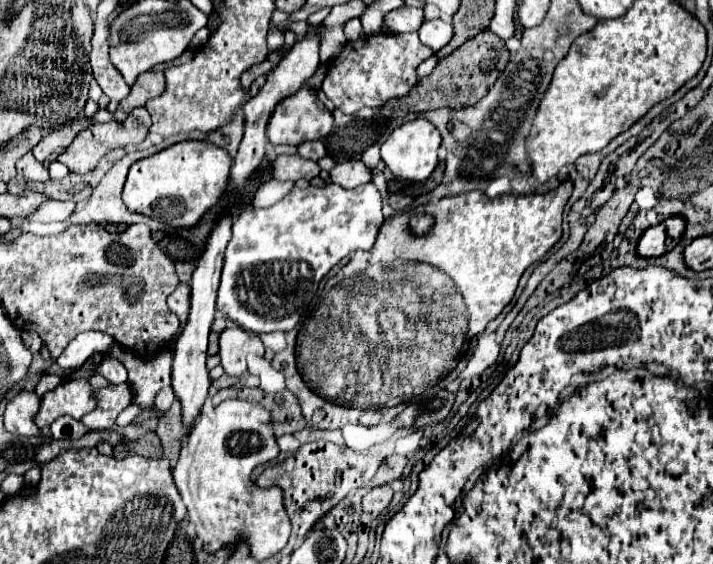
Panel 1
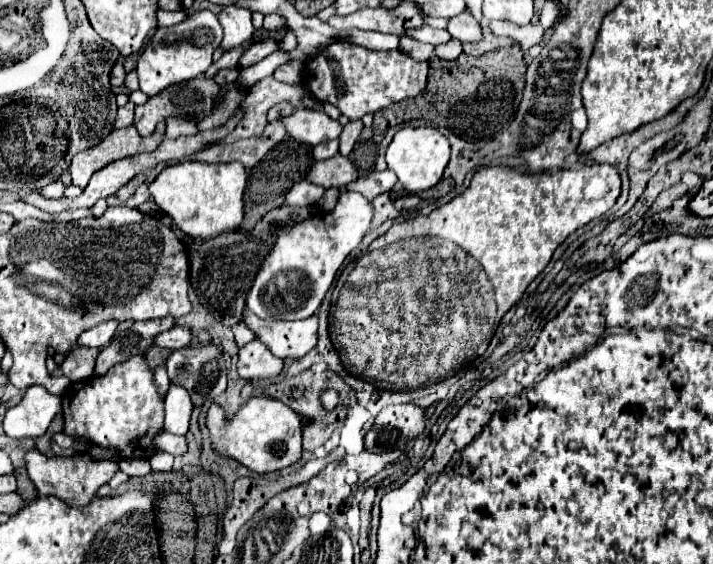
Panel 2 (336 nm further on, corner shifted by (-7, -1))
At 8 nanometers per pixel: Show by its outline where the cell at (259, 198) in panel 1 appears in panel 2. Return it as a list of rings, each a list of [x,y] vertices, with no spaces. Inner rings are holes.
[[[308,180],[298,182],[296,186],[292,186],[292,190],[286,194],[286,204],[290,206],[314,206],[324,194],[322,186],[316,186]]]

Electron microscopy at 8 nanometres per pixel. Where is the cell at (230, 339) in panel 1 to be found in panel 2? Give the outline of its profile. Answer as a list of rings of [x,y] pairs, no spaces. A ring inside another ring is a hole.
[[[252,340],[238,352],[238,374],[246,380],[276,378],[284,368],[284,360],[274,356],[260,340]]]

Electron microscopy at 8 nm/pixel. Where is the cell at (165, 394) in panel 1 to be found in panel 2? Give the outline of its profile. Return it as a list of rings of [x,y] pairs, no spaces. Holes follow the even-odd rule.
[[[156,366],[156,386],[160,388],[160,392],[162,392],[162,396],[166,394],[166,390],[168,390],[168,386],[170,386],[170,380],[168,380],[168,372],[166,372],[166,368],[164,366]]]

